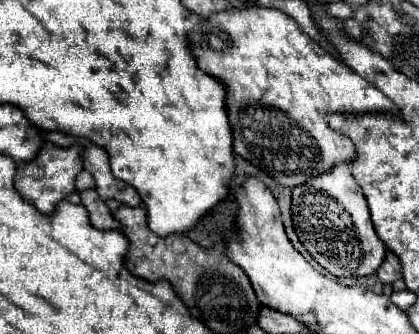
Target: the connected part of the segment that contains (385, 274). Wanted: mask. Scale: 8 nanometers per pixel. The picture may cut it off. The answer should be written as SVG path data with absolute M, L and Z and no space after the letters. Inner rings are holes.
M387 253L383 265L379 267L377 271L377 277L383 285L393 285L393 281L401 279L403 277L403 269L401 269L401 263L399 259L393 255L393 253Z

